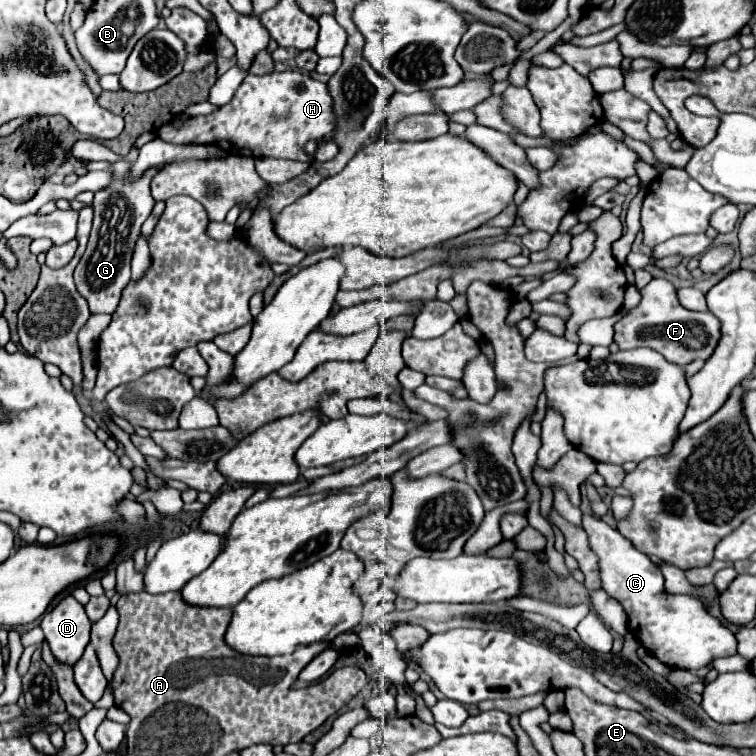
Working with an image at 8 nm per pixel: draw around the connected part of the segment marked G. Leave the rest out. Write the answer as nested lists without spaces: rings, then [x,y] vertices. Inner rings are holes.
[[[120,158],[110,164],[110,170],[114,176],[112,184],[94,194],[94,226],[90,232],[88,248],[74,274],[76,286],[80,294],[88,298],[92,314],[112,314],[120,302],[122,290],[130,282],[132,252],[140,236],[140,228],[154,208],[154,198],[150,196],[150,180],[158,174],[160,166],[154,170],[146,170],[140,178],[130,178],[132,162],[128,158]]]

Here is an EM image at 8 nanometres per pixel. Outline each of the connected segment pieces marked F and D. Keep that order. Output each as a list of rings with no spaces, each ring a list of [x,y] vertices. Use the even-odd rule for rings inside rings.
[[[654,278],[640,290],[640,294],[640,304],[614,324],[614,342],[620,350],[648,346],[676,366],[708,360],[712,356],[720,340],[720,320],[712,312],[690,312],[682,308],[676,288],[664,278]]]
[[[72,594],[46,612],[40,622],[52,654],[68,664],[74,664],[84,652],[90,640],[90,626],[84,606]]]

